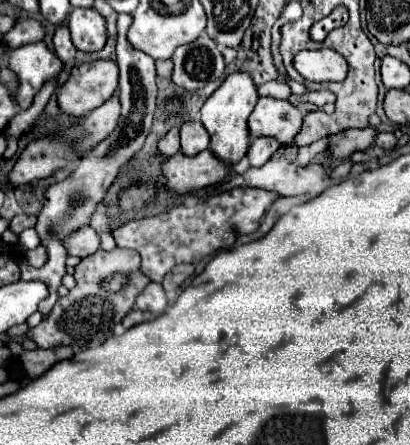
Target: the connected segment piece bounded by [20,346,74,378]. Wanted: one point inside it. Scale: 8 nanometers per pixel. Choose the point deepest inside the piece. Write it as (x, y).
(36, 362)

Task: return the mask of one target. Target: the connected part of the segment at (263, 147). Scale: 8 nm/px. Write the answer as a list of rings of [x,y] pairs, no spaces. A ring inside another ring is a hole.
[[[254,138],[250,142],[246,156],[252,166],[264,166],[278,148],[280,148],[280,144],[274,138]]]

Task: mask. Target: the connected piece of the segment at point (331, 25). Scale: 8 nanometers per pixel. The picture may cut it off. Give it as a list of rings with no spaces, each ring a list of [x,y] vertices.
[[[340,6],[340,8],[332,10],[332,14],[328,16],[328,30],[334,30],[334,28],[346,24],[346,20],[348,20],[348,10],[346,8]]]

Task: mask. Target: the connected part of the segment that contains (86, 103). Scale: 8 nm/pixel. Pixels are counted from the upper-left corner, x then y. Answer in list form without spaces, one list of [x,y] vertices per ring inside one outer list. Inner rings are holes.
[[[96,60],[72,68],[68,82],[58,92],[58,106],[68,116],[84,116],[102,106],[118,88],[116,62]]]

